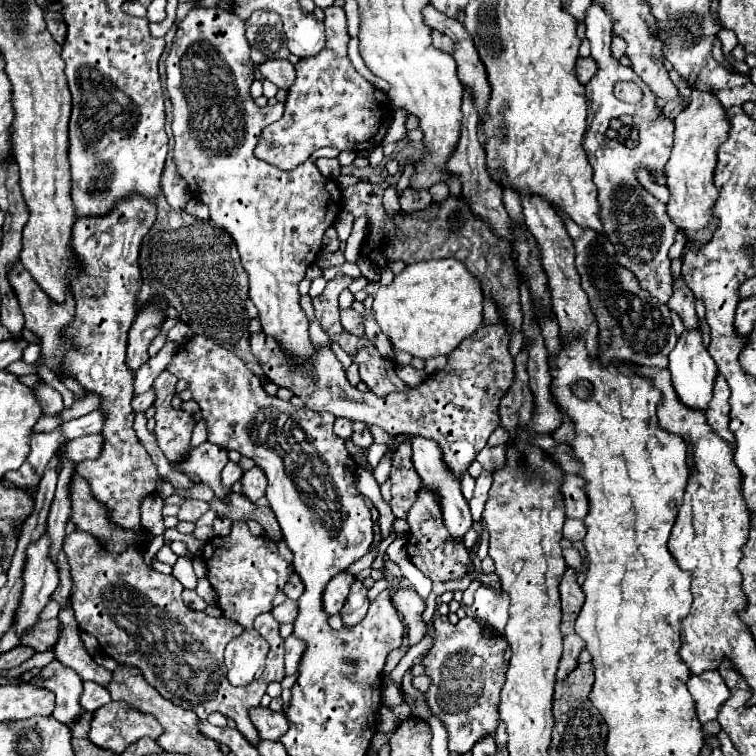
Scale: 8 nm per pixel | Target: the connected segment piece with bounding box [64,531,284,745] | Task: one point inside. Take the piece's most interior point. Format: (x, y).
(137, 614)

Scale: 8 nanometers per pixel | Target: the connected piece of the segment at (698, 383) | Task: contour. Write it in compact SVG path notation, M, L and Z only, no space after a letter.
M684 329L684 333L678 337L676 347L670 353L668 369L672 373L672 383L674 383L678 397L682 399L682 403L686 403L688 407L694 407L694 409L706 409L710 395L712 395L712 385L714 385L718 367L702 343L700 329Z

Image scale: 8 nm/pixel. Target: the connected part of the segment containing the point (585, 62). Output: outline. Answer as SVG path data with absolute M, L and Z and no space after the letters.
M588 57L588 59L578 59L576 61L576 77L578 77L578 81L584 85L586 83L586 79L590 79L592 75L596 73L596 63L594 63L594 59L592 57Z

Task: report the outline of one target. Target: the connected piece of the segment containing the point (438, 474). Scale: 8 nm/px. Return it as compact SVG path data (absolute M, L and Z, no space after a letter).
M410 437L410 439L412 439L412 461L414 461L416 473L420 475L424 487L438 497L440 509L442 509L442 517L444 517L444 525L450 531L450 535L456 541L462 541L466 531L472 527L472 515L470 515L468 501L464 499L464 495L460 491L460 479L446 465L444 453L442 453L438 443L434 443L432 439L424 439L424 437Z

